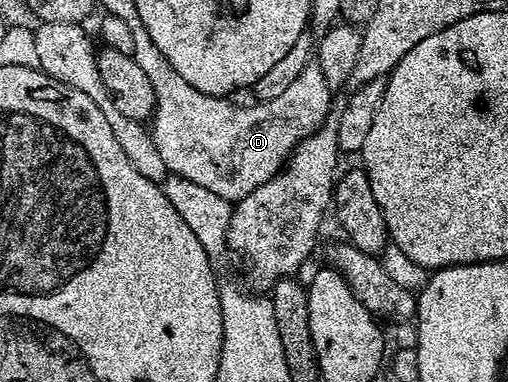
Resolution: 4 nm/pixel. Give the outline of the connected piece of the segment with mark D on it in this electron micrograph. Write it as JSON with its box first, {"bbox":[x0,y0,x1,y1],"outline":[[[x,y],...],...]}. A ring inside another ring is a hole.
{"bbox":[133,32,331,202],"outline":[[[147,32],[135,36],[133,57],[139,62],[143,74],[155,86],[155,110],[151,117],[151,135],[155,150],[165,163],[166,173],[187,178],[206,190],[219,194],[219,198],[236,202],[247,198],[251,190],[272,180],[285,167],[301,141],[306,140],[329,117],[331,89],[323,70],[311,62],[291,82],[291,87],[279,98],[252,102],[246,108],[232,104],[232,99],[203,94],[167,62],[155,46],[145,40]]]}

